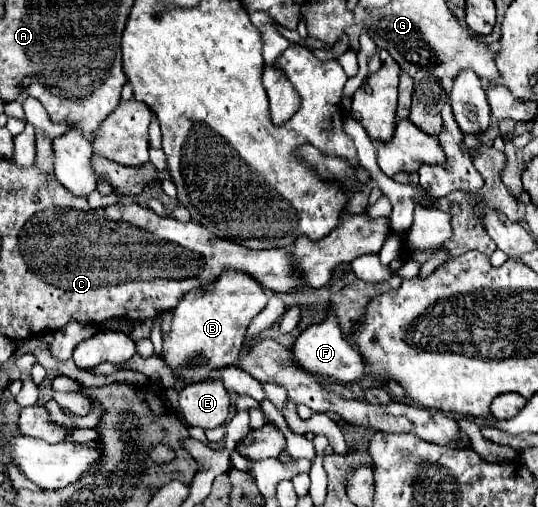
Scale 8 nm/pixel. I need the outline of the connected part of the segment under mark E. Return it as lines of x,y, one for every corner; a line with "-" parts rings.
220,381
194,383
180,391
178,405
190,427
200,427
208,431
220,427
226,421
230,395

